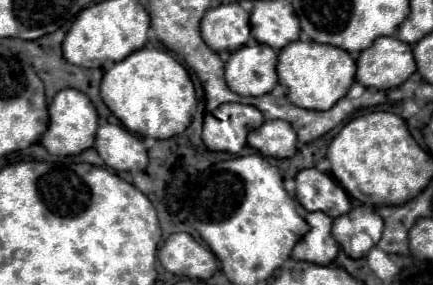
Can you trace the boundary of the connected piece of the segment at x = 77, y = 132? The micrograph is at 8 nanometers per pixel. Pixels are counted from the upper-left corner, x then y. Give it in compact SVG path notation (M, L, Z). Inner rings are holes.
M73 88L57 92L49 106L49 128L41 138L41 144L47 148L49 154L53 156L71 156L71 154L81 154L83 150L91 148L95 142L95 130L97 130L97 112L91 100Z

